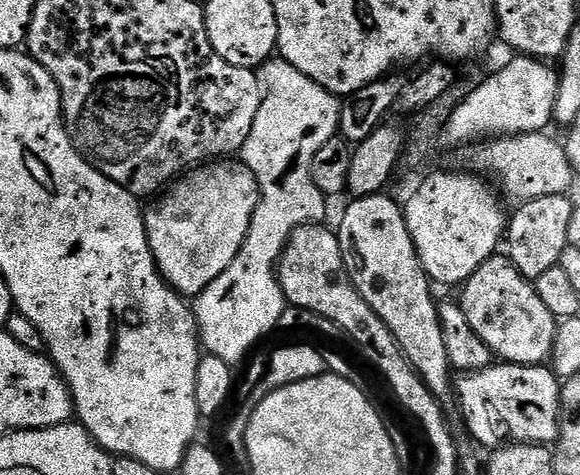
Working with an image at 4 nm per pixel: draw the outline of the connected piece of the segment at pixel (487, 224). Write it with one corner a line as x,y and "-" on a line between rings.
434,172
414,193
410,201
405,201
404,211
408,222
408,234
412,234
412,242
416,246
416,254
424,266
427,276
435,285
466,283
480,266
499,251
504,240
508,223
508,212
502,209
498,201
499,193
489,188
478,174
466,172

